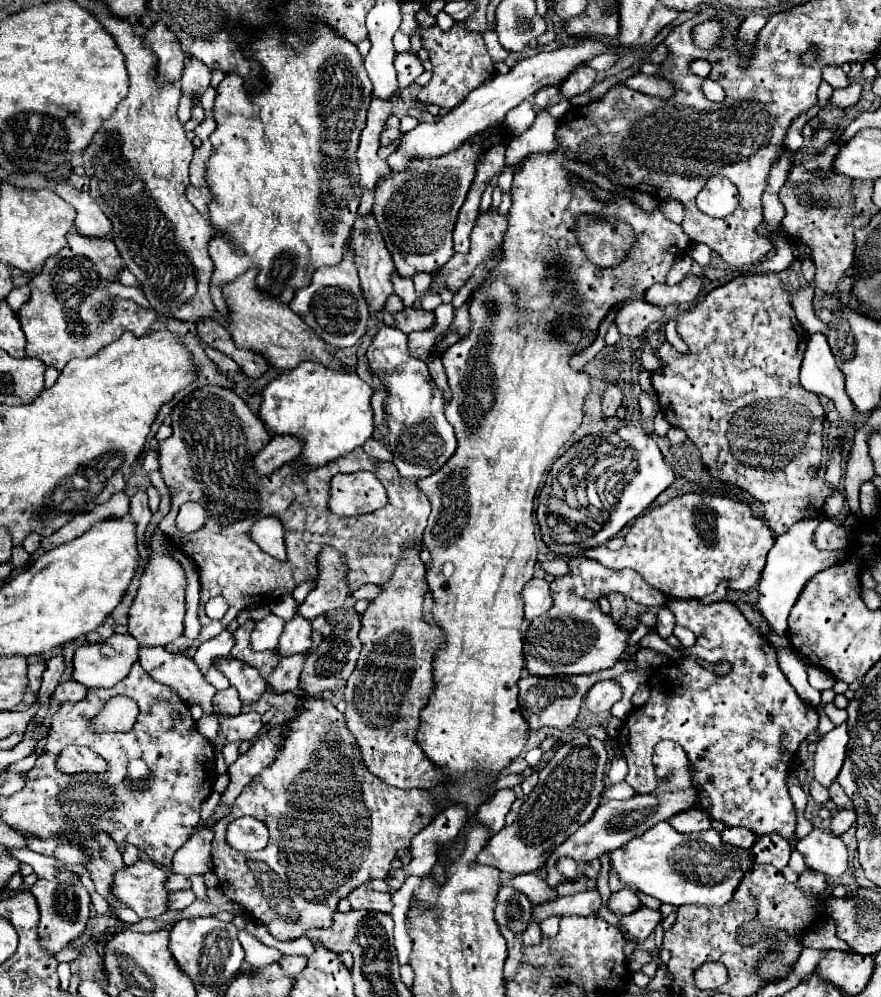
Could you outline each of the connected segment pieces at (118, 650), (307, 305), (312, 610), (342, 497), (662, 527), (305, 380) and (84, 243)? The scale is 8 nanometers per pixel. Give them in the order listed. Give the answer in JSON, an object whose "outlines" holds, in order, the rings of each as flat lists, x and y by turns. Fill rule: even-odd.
{"outlines":[[[113,634,103,644,81,646,73,658,73,680,87,688,111,688,131,672,137,652,139,644,131,634],[103,646,111,646,115,656,101,654]],[[351,238,343,246,343,260,335,266,323,266,315,270,313,280,309,286,301,288,295,292,295,298,291,300,289,308,299,314,305,324,329,346,333,348,347,348,359,342,363,332,367,330,367,320,369,320,369,308,361,292,357,268,353,262,353,252,351,252]],[[323,546,319,552,319,574,315,582,315,590,311,590,305,598,305,602,299,606,299,612,313,620,319,614,325,614,327,610,337,610,343,606,347,598,347,562,335,550,333,546]],[[371,472,337,474,331,480,329,508,337,516,371,514,387,504,387,490]],[[683,494,669,502,665,502,659,508,653,508,649,512,643,512,635,518,635,522,629,524,625,534,625,544,621,550,613,550,609,554,593,554,591,548,583,550,583,554,591,560,601,562,607,568,631,568,639,572,647,584,661,590,667,598,681,598,681,600,693,600,703,598,707,594,713,594,719,582,727,582,731,590,751,590,759,582,759,574,765,568,765,558,771,546,775,544,775,534,769,530,769,526,757,518,751,508,745,502,733,500,729,496,721,494]],[[301,362,297,368,279,374,275,380,271,380,265,386,265,390,261,392,263,402,261,402,259,418,275,434,295,434,305,440,301,452,301,460,305,466,323,466,339,456,353,452,355,448,363,446,367,438,371,438,373,434,371,396,373,396,373,388,367,382,363,382,357,376,357,372,335,372,317,362]],[[71,230,67,234,67,246,47,258,41,274,29,282,31,298,19,310,19,322,27,338,27,356,41,360,45,366,63,370,69,360,97,354,127,330,135,336,147,334,157,320,155,310,145,310,129,300,111,298,105,292,107,282,119,278,121,268,123,260,109,236,91,238],[81,258,89,260,93,266,81,266],[101,302,111,302,113,318,109,322,103,322,97,316]]]}

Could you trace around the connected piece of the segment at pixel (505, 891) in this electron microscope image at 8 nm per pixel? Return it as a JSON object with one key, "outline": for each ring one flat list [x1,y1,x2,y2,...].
{"outline":[[501,888,497,896,495,920,499,926,509,928,513,934,523,934,529,926,533,906,525,894,519,894,515,888]]}

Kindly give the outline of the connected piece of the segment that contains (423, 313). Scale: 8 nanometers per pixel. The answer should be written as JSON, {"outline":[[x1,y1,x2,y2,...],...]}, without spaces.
{"outline":[[405,306,401,312,395,314,395,326,403,334,411,334,415,330,431,330,435,326,435,314,423,308]]}

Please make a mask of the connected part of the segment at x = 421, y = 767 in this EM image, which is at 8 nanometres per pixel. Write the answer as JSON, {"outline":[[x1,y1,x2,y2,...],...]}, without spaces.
{"outline":[[421,542,405,546,403,556,399,558,389,582,379,586,381,592,369,602,367,610,363,612,361,618,363,628,359,634,363,650,345,686,345,702,347,702,345,718,351,734,355,736,361,748,363,762,371,774,375,774,385,784,391,784,395,788,433,788,445,782,445,778,439,774,439,770,435,772,435,766,427,762,425,754,419,750,415,742,415,730,419,728,419,712,427,704,427,698,433,690,433,652,435,652,433,646,443,644,441,630,437,626,427,624,421,616,423,596,427,594,427,584,423,582,425,564,419,558,421,548,423,548]]}

